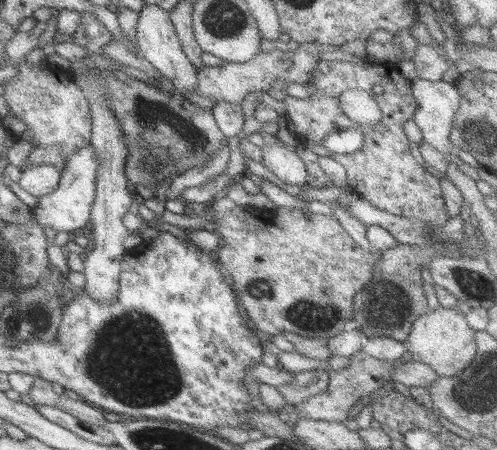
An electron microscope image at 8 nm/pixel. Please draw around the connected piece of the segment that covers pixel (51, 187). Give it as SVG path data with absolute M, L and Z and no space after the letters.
M48 164L28 166L20 171L19 188L33 197L43 197L55 191L60 169Z

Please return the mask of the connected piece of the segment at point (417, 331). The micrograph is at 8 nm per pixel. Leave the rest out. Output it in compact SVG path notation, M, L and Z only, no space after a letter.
M439 305L434 310L426 310L411 323L404 346L413 361L429 366L435 376L455 376L470 366L475 358L475 334L476 331L467 326L464 314L457 307L446 309Z

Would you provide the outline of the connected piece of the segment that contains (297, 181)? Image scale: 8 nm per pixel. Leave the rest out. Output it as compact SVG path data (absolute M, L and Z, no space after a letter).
M263 145L260 147L263 166L271 172L279 182L285 186L302 186L306 184L307 173L301 159L297 157L294 148L269 147Z

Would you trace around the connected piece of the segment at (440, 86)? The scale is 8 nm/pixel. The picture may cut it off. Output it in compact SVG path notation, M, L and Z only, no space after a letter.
M415 77L414 79L409 80L409 82L411 82L412 97L416 102L416 109L412 116L412 121L419 129L422 142L425 142L435 150L438 150L446 158L446 162L454 164L454 166L456 166L465 176L468 176L470 180L473 180L475 183L479 181L480 178L477 175L476 168L464 164L459 157L457 157L458 148L448 137L452 125L452 118L457 110L459 102L457 89L452 83L446 83L441 81L441 79L431 82Z

